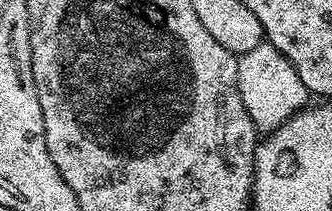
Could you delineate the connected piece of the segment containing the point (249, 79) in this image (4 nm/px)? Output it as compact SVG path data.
M270 42L259 43L250 52L237 58L238 87L247 115L257 130L271 133L282 126L296 112L309 104L310 93L298 77L297 70Z

